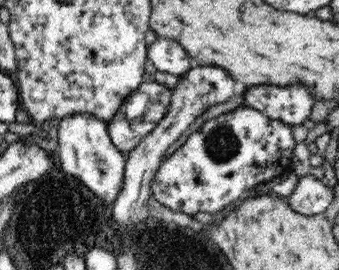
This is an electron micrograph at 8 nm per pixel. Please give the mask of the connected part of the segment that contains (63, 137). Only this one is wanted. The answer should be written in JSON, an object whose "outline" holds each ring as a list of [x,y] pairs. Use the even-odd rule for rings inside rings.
{"outline":[[[68,114],[59,119],[56,130],[61,167],[64,172],[79,178],[89,190],[102,198],[106,204],[113,204],[123,186],[125,158],[116,149],[106,123],[93,114]]]}

